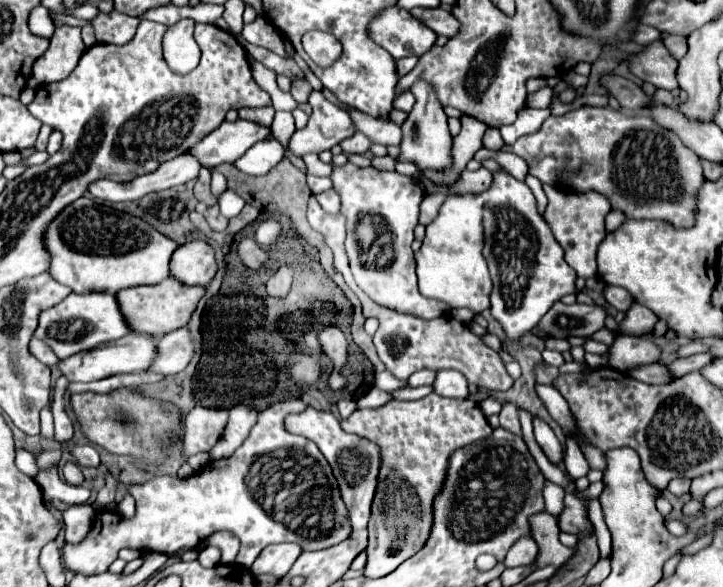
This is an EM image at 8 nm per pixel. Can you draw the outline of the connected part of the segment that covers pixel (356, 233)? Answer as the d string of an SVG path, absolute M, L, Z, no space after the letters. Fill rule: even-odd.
M351 162L333 166L333 190L341 196L341 214L347 218L345 250L357 286L379 306L399 310L417 318L439 318L451 308L439 300L429 300L417 290L415 258L411 250L413 228L417 226L423 192L409 176L397 172L379 172L373 166L359 168ZM361 228L371 228L373 236L363 236Z

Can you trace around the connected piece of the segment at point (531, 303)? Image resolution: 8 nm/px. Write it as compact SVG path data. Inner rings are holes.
M495 172L493 176L491 188L481 194L485 200L483 256L493 280L491 316L503 326L509 342L521 342L555 300L565 294L575 294L577 274L565 262L563 248L537 212L537 202L529 186L505 172Z

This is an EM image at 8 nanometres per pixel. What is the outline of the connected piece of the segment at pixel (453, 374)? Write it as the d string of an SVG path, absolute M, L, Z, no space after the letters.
M439 370L433 382L433 392L449 398L467 398L469 388L467 380L457 370Z

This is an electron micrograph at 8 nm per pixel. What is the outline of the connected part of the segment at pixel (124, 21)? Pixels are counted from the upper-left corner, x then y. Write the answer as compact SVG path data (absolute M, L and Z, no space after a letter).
M113 10L111 14L99 12L91 20L91 24L95 26L97 42L101 42L101 44L125 44L125 42L133 40L139 22L141 22L141 18L131 18L117 10Z

